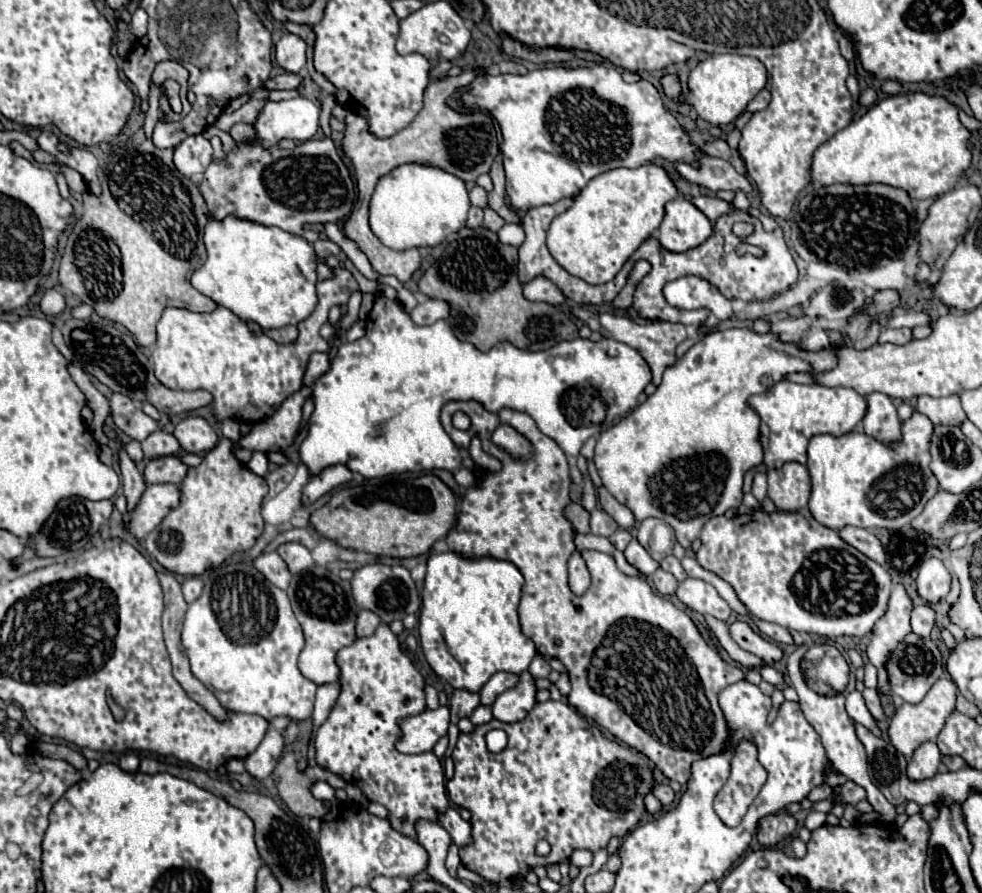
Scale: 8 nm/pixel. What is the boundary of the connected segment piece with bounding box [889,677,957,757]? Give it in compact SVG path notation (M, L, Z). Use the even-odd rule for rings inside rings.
M941 677L925 695L925 699L917 705L911 703L903 703L897 713L891 717L889 723L889 741L891 745L903 753L905 757L911 757L913 751L925 743L925 741L935 741L939 731L943 729L947 717L951 715L951 711L955 709L955 693L957 693L957 685L949 679L949 677Z

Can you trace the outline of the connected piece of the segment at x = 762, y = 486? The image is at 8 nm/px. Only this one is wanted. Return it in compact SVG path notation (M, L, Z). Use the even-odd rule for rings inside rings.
M757 473L753 479L753 495L757 501L763 501L767 493L767 475L765 473Z

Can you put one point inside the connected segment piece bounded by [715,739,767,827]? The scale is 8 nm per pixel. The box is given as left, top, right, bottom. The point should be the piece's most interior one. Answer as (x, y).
(747, 777)

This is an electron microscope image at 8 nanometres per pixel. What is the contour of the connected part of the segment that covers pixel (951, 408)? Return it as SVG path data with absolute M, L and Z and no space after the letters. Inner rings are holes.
M921 395L921 397L917 397L915 411L929 417L933 423L959 425L961 419L965 419L965 411L961 409L957 395L939 397L939 399L929 397L929 395Z

